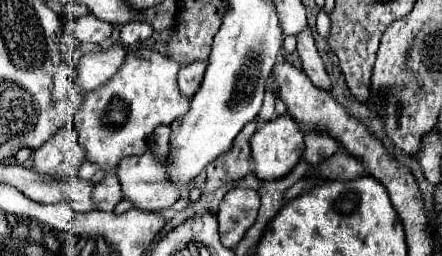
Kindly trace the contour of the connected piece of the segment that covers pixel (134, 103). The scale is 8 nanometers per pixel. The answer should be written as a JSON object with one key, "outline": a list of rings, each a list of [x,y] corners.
{"outline":[[[143,50],[129,52],[123,66],[115,72],[115,76],[99,90],[87,92],[83,96],[83,102],[79,110],[75,112],[71,124],[75,126],[79,134],[79,142],[85,150],[85,160],[95,164],[103,172],[113,172],[117,162],[123,156],[133,156],[133,154],[143,154],[147,150],[147,140],[153,132],[155,126],[159,124],[171,124],[175,118],[187,114],[189,110],[189,100],[181,96],[177,88],[177,64],[171,64],[167,56],[161,56],[157,62],[147,62],[143,60]]]}

